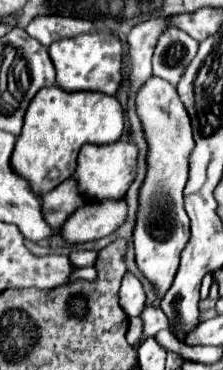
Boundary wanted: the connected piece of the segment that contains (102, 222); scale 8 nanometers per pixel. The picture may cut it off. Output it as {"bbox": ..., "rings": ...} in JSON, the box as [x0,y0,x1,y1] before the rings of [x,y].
{"bbox":[60,200,126,244],"rings":[[[124,200],[88,202],[80,206],[60,228],[60,238],[70,244],[84,244],[88,240],[98,240],[116,230],[126,218]]]}

